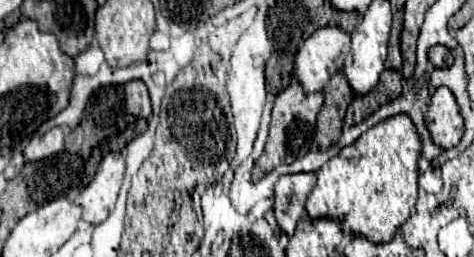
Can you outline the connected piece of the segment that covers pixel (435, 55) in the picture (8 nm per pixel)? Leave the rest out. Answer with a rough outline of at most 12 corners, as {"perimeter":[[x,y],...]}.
{"perimeter":[[445,45],[429,49],[435,67],[451,67],[453,57]]}

